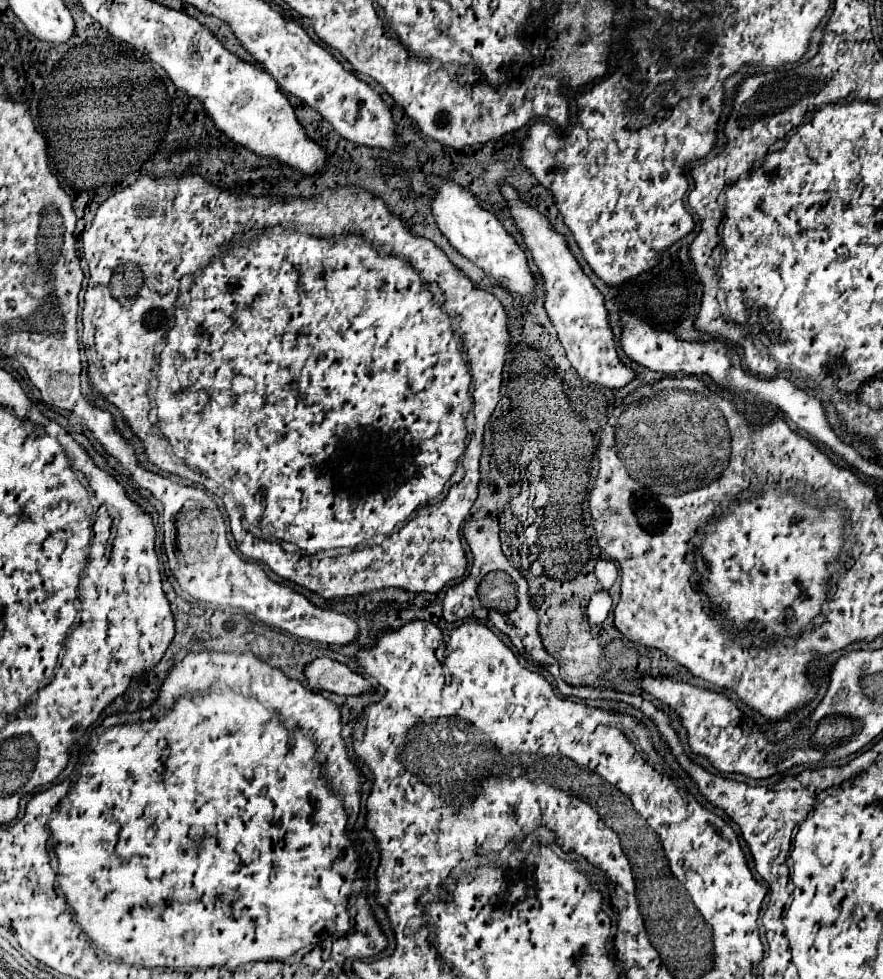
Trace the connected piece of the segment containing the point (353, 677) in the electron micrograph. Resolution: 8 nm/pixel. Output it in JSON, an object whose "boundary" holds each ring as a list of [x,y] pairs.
{"boundary":[[[320,657],[306,667],[306,679],[316,691],[332,691],[336,695],[364,695],[372,693],[374,687],[356,671],[348,669],[344,663]]]}

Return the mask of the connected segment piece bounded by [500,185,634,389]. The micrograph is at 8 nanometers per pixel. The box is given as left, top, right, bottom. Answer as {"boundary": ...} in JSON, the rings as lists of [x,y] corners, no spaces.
{"boundary":[[[502,185],[500,193],[506,201],[506,207],[512,215],[516,229],[520,231],[526,247],[532,253],[538,273],[542,275],[544,309],[546,309],[548,319],[556,327],[558,339],[560,339],[562,347],[566,349],[566,357],[568,357],[570,365],[578,371],[580,377],[588,379],[590,383],[610,387],[610,389],[620,389],[624,385],[628,385],[634,379],[634,371],[618,359],[618,353],[614,347],[614,335],[608,325],[604,297],[580,269],[578,261],[574,259],[574,255],[568,249],[564,235],[560,235],[554,229],[554,225],[540,211],[536,211],[526,201],[522,201],[518,197],[516,189],[512,189],[512,185]]]}

